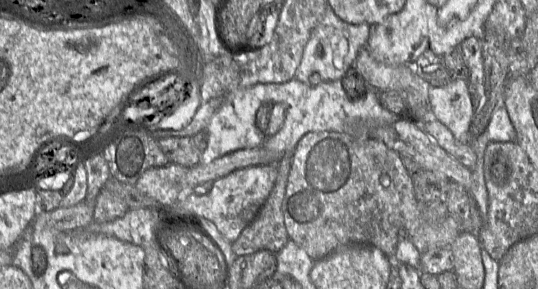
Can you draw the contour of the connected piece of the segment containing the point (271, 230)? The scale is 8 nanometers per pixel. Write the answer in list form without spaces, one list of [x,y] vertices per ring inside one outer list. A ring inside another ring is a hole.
[[[284,155],[277,164],[278,176],[267,200],[255,219],[243,229],[232,250],[237,257],[260,250],[279,252],[289,240],[282,212],[292,155]]]

